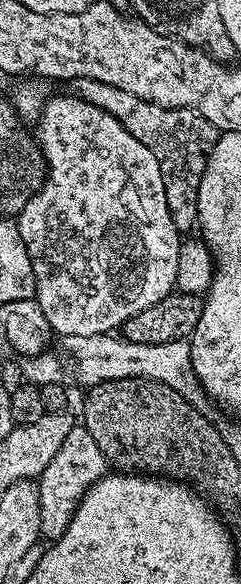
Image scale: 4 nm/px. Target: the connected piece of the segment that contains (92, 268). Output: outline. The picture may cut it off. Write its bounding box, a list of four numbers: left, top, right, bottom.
[16,93,180,336]

